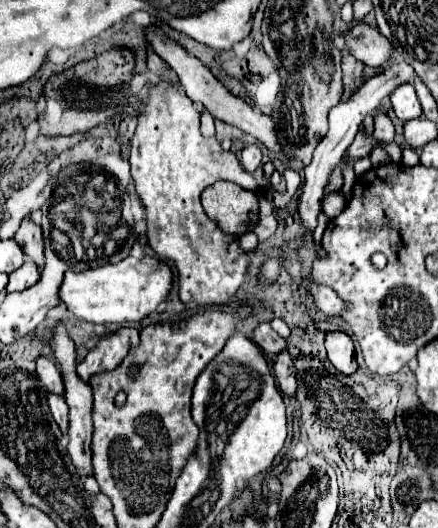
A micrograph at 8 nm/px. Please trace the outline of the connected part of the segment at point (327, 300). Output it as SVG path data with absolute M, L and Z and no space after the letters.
M310 279L310 291L312 291L312 295L314 295L316 307L322 309L324 315L336 317L338 311L342 311L342 307L344 307L342 299L338 299L338 297L334 295L334 291L330 291L328 287L318 287L318 285Z

